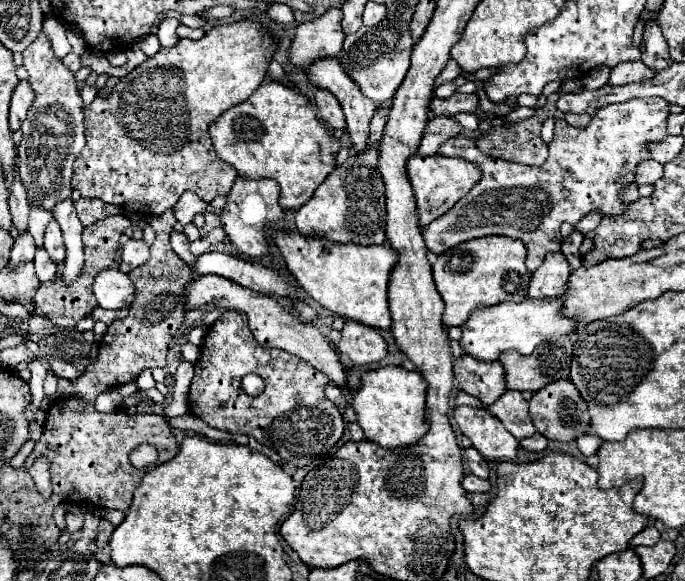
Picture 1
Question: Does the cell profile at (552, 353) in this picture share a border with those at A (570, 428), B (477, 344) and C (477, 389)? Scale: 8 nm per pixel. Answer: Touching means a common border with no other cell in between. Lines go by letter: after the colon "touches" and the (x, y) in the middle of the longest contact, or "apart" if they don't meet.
A: touches (550, 383)
B: touches (535, 348)
C: touches (503, 373)

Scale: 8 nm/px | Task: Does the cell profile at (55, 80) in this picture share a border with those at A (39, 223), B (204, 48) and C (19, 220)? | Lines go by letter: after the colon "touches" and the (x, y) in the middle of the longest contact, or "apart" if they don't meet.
A: touches (42, 207)
B: touches (81, 150)
C: touches (25, 189)

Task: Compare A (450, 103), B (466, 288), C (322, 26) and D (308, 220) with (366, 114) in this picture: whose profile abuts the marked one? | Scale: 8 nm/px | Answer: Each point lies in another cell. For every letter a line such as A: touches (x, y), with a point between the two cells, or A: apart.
A: apart
B: apart
C: touches (318, 59)
D: touches (361, 152)

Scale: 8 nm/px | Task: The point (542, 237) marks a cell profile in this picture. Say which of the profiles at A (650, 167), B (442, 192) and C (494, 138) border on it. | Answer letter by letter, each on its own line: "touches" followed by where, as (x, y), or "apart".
A: touches (638, 166)
B: touches (466, 193)
C: touches (511, 160)

